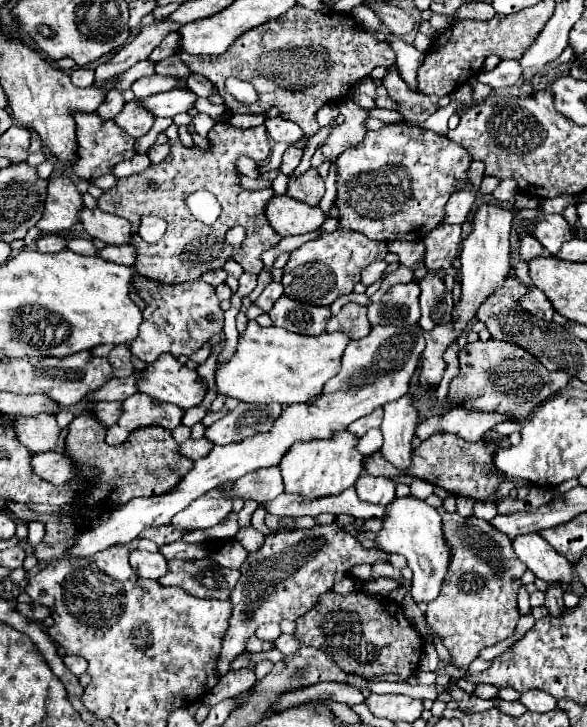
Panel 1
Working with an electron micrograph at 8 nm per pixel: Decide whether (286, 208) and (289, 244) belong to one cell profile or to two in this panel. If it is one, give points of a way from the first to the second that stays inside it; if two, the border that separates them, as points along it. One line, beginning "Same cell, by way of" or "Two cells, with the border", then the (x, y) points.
Two cells, with the border (283, 238), (287, 236), (296, 236), (311, 233), (322, 226)

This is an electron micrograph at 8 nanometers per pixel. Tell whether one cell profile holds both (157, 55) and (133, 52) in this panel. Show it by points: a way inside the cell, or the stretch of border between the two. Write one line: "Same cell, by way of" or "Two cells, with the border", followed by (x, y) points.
Two cells, with the border (150, 58), (152, 51), (156, 49), (159, 42), (162, 42), (162, 39), (169, 32), (179, 30)

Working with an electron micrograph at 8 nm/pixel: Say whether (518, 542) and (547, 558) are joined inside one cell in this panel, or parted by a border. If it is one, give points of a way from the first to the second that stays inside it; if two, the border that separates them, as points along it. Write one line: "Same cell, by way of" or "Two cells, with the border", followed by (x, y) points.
Same cell, by way of (532, 554)

